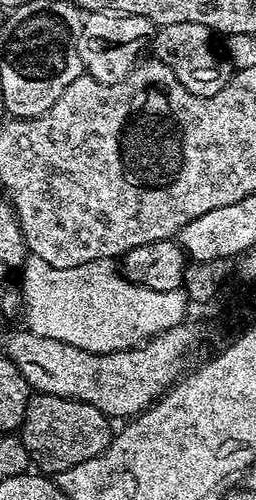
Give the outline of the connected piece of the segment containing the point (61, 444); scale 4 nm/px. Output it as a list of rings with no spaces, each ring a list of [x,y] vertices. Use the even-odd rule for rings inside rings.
[[[33,393],[30,394],[29,408],[19,434],[29,454],[30,464],[38,472],[56,477],[63,473],[63,469],[83,465],[83,461],[91,461],[91,457],[99,457],[99,453],[107,449],[115,434],[109,423],[110,416],[95,409],[95,405],[87,405],[78,399]]]

